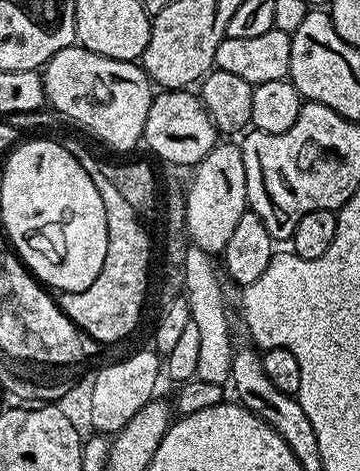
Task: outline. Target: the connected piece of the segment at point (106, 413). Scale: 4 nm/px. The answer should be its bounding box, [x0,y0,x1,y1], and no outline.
[92,348,163,434]

